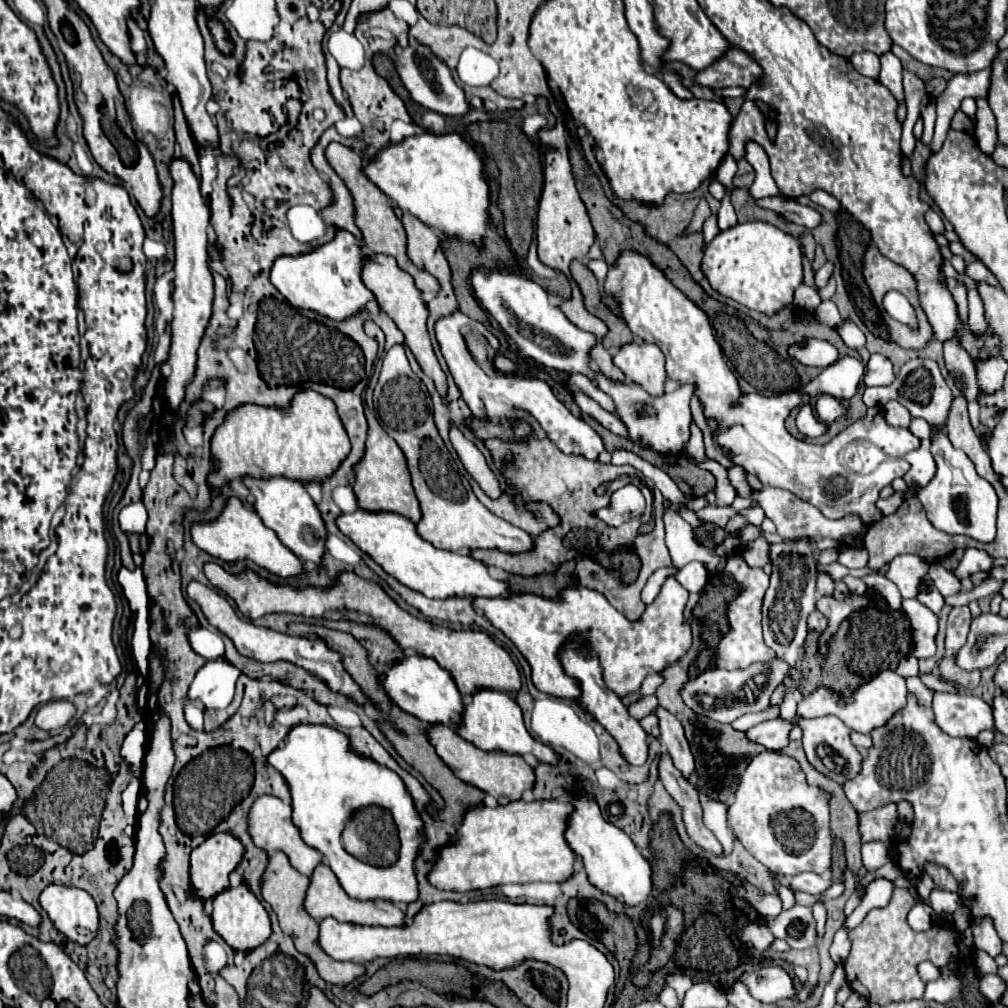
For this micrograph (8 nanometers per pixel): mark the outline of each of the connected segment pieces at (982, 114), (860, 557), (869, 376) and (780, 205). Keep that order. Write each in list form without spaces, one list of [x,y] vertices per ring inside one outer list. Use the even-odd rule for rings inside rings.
[[[978,98],[976,100],[976,128],[974,128],[974,136],[978,140],[978,146],[986,152],[992,154],[996,144],[998,144],[998,136],[996,136],[996,118],[988,106],[986,98]]]
[[[846,548],[840,552],[838,562],[848,566],[848,568],[864,568],[868,564],[868,556],[866,556],[866,548]]]
[[[874,354],[868,364],[866,364],[866,382],[878,382],[874,386],[888,386],[894,382],[894,372],[892,372],[892,362],[882,356]]]
[[[768,196],[768,198],[758,198],[756,204],[760,208],[774,210],[774,212],[782,214],[784,218],[788,218],[788,220],[800,224],[800,226],[806,226],[806,228],[816,228],[820,224],[820,214],[814,208],[802,206],[802,204],[798,204],[796,200],[790,200],[790,198]]]

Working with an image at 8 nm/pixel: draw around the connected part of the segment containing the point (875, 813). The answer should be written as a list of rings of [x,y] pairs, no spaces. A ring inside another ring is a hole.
[[[888,804],[884,808],[864,812],[860,814],[860,832],[862,832],[862,842],[890,842],[894,836],[894,828],[898,824],[898,812],[896,804]]]

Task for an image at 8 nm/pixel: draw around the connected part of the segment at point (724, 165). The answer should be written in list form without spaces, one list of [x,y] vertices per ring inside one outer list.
[[[730,154],[724,156],[724,160],[720,162],[720,166],[718,166],[718,170],[716,170],[716,176],[718,176],[718,180],[728,188],[728,194],[730,194],[730,190],[732,190],[732,176],[736,174],[736,170],[738,170],[738,162],[736,162],[734,156],[730,156]]]

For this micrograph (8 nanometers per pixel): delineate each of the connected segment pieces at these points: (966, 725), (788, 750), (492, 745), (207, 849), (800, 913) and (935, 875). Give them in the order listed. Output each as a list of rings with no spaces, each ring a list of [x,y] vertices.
[[[934,692],[936,724],[948,736],[976,738],[980,730],[994,726],[992,708],[978,696],[958,692]]]
[[[800,740],[788,744],[786,748],[782,748],[782,754],[794,758],[800,762],[802,770],[806,772],[808,784],[816,784],[820,788],[824,788],[826,792],[830,792],[832,800],[830,800],[830,828],[834,832],[836,838],[840,838],[844,842],[846,848],[846,860],[848,860],[848,870],[852,874],[858,874],[858,870],[862,868],[862,858],[860,858],[860,834],[858,834],[858,814],[852,808],[852,804],[848,802],[848,798],[844,796],[844,790],[840,784],[832,782],[830,778],[822,776],[820,772],[816,772],[802,750]]]
[[[478,688],[472,694],[472,702],[466,704],[466,708],[462,712],[462,722],[454,724],[452,728],[454,728],[454,732],[458,732],[458,736],[472,742],[480,750],[502,750],[508,754],[534,754],[540,762],[548,762],[548,764],[558,762],[558,756],[550,746],[534,740],[528,734],[516,700],[500,690]]]
[[[220,832],[208,836],[190,856],[190,888],[200,900],[208,900],[224,892],[230,874],[242,860],[244,848],[232,834]]]
[[[794,904],[778,916],[766,918],[766,926],[776,938],[786,940],[790,948],[810,948],[818,940],[816,920],[810,906]]]
[[[928,864],[928,866],[924,868],[924,872],[934,880],[934,884],[936,884],[938,888],[948,890],[948,892],[958,892],[958,890],[960,890],[958,882],[952,878],[952,875],[943,866],[936,866],[936,868],[934,868],[932,864]]]

